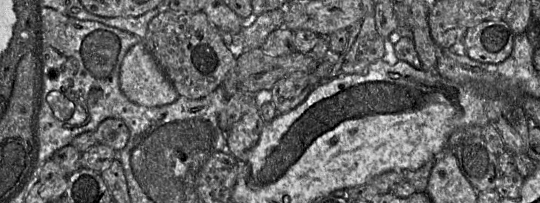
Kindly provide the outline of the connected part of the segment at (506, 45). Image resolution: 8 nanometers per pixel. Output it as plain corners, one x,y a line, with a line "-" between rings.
491,19
468,29
462,41
462,51
471,59
498,64
513,50
515,35
504,19

